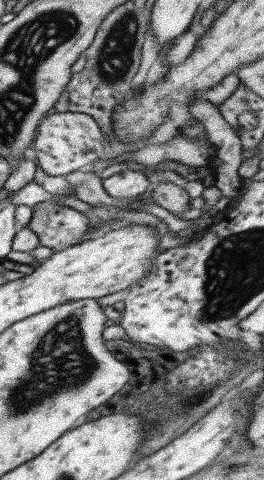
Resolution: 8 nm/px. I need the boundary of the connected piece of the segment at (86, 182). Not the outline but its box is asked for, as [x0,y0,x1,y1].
[65,169,112,204]

